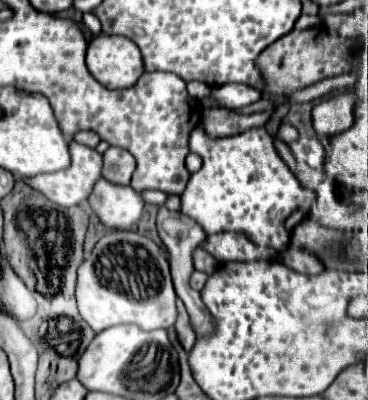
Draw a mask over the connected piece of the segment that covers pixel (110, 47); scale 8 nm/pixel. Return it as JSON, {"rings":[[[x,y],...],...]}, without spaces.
{"rings":[[[103,33],[87,47],[87,69],[109,89],[133,87],[145,73],[141,51],[133,41]]]}

